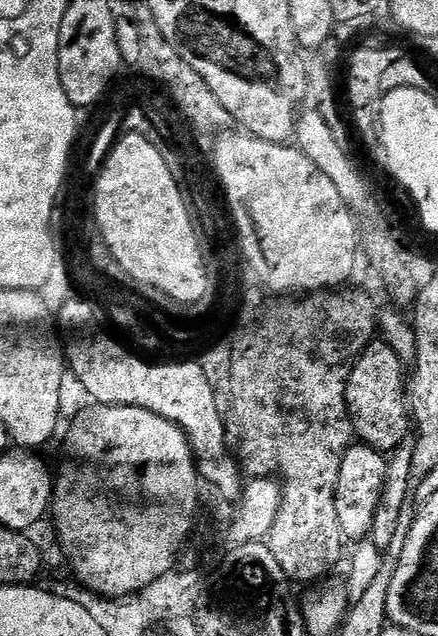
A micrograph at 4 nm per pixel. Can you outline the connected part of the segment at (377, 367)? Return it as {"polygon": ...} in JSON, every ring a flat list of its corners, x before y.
{"polygon":[[382,338,375,339,366,347,354,369,350,371,346,387,346,401,350,421,361,443,369,444,376,451,390,454,408,440,412,432,412,408,408,403,408,376,402,373,404,363,392,346]]}

